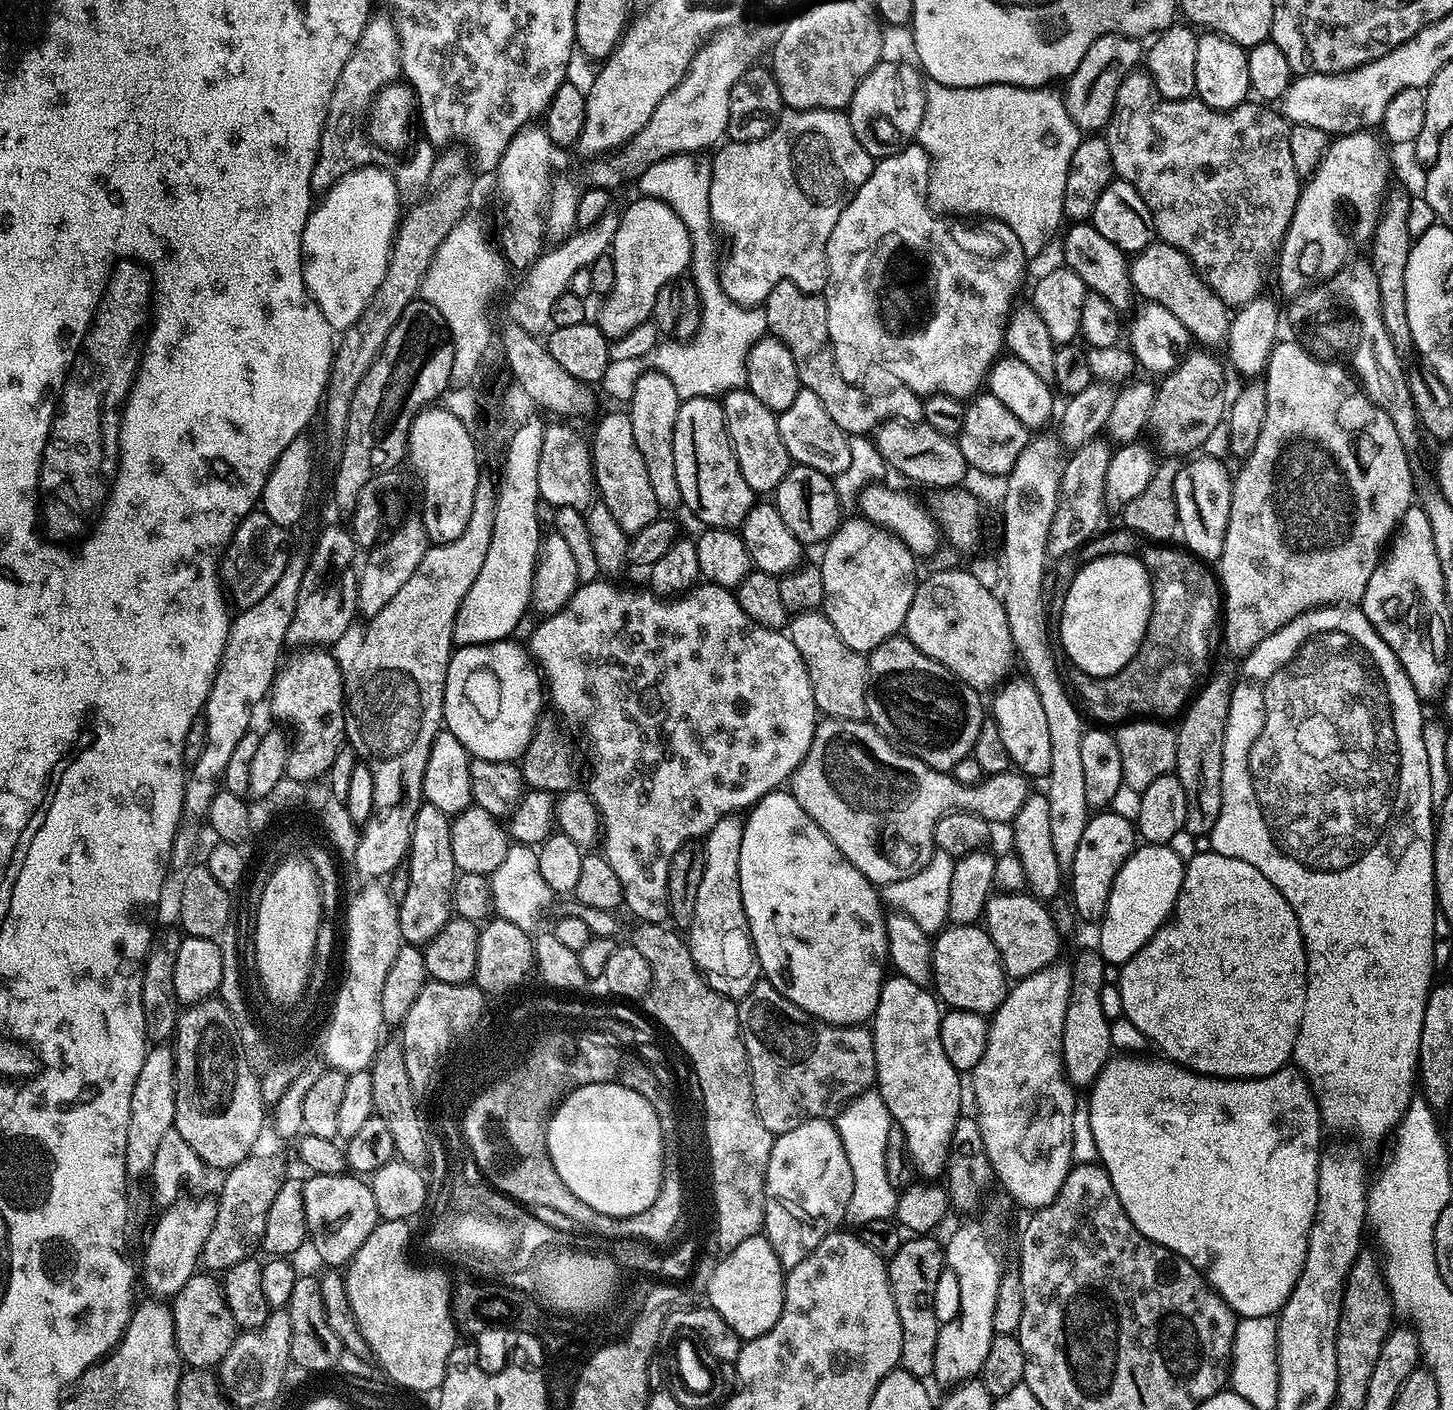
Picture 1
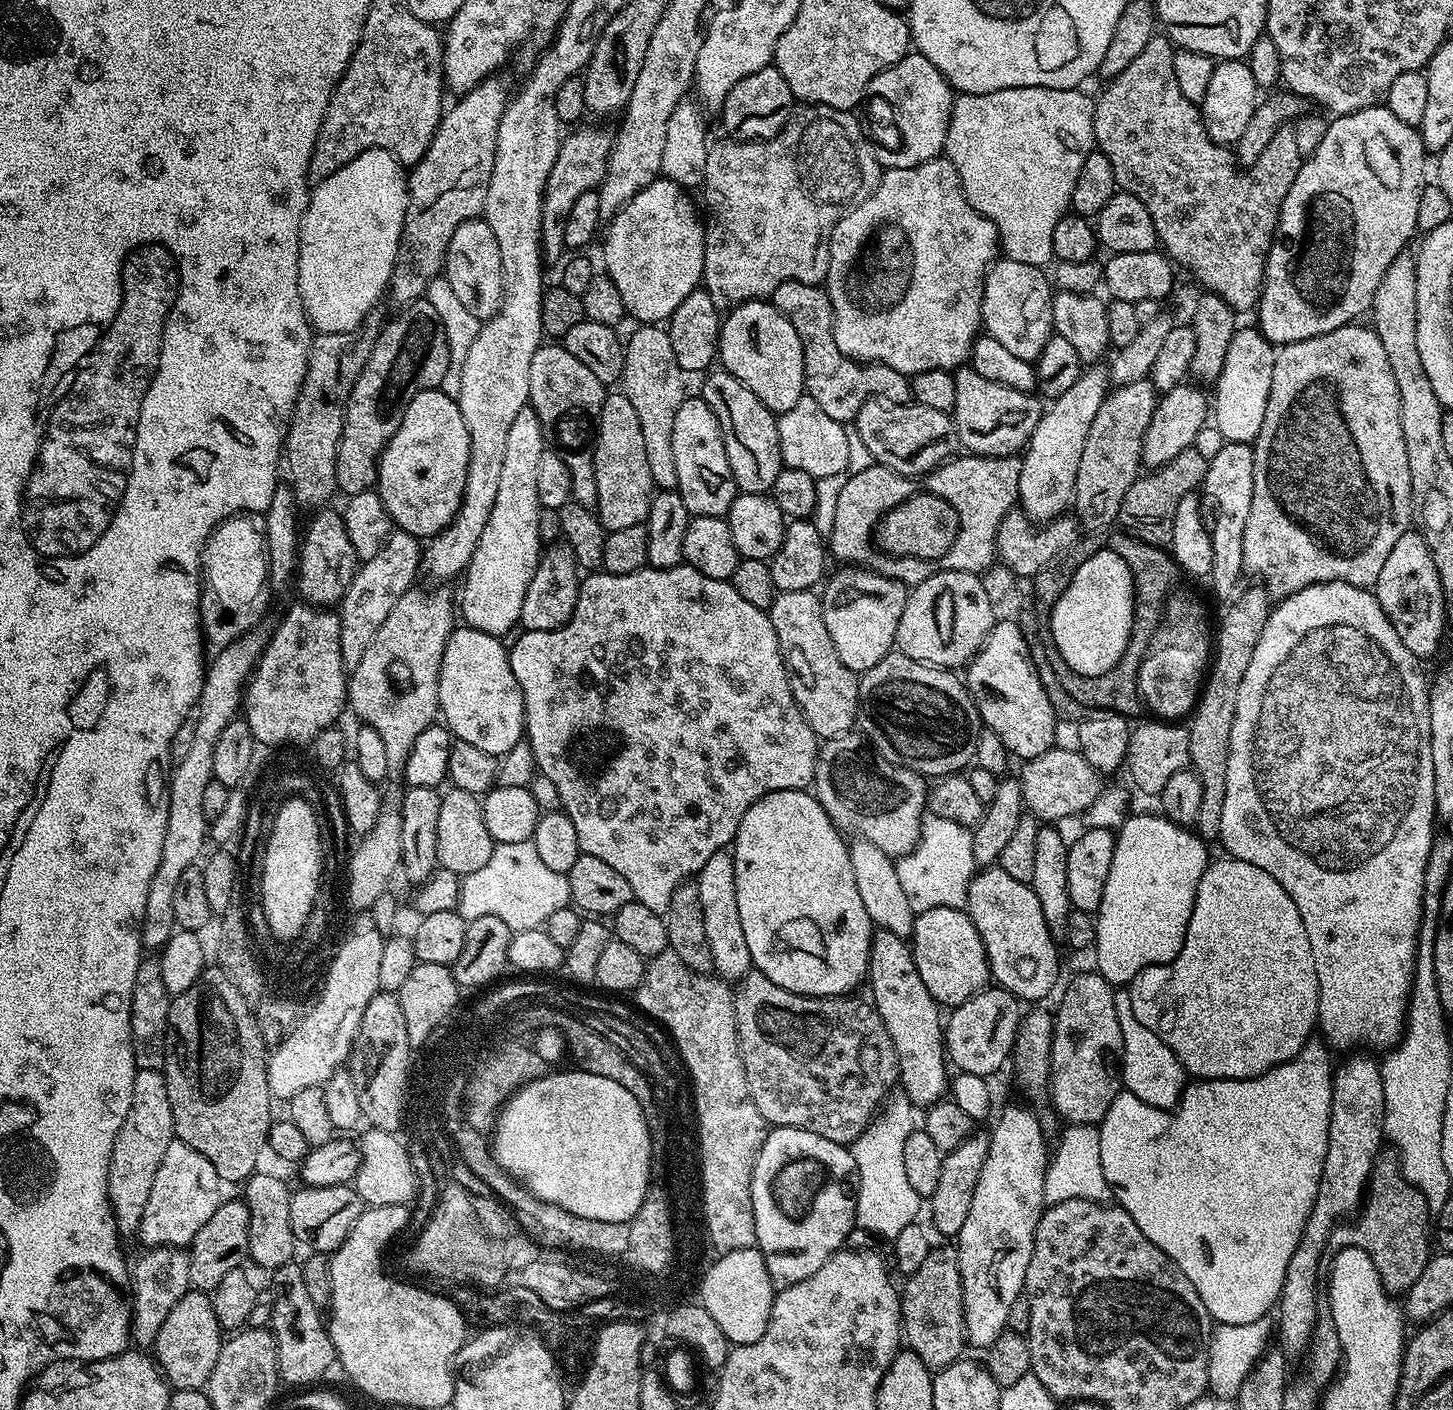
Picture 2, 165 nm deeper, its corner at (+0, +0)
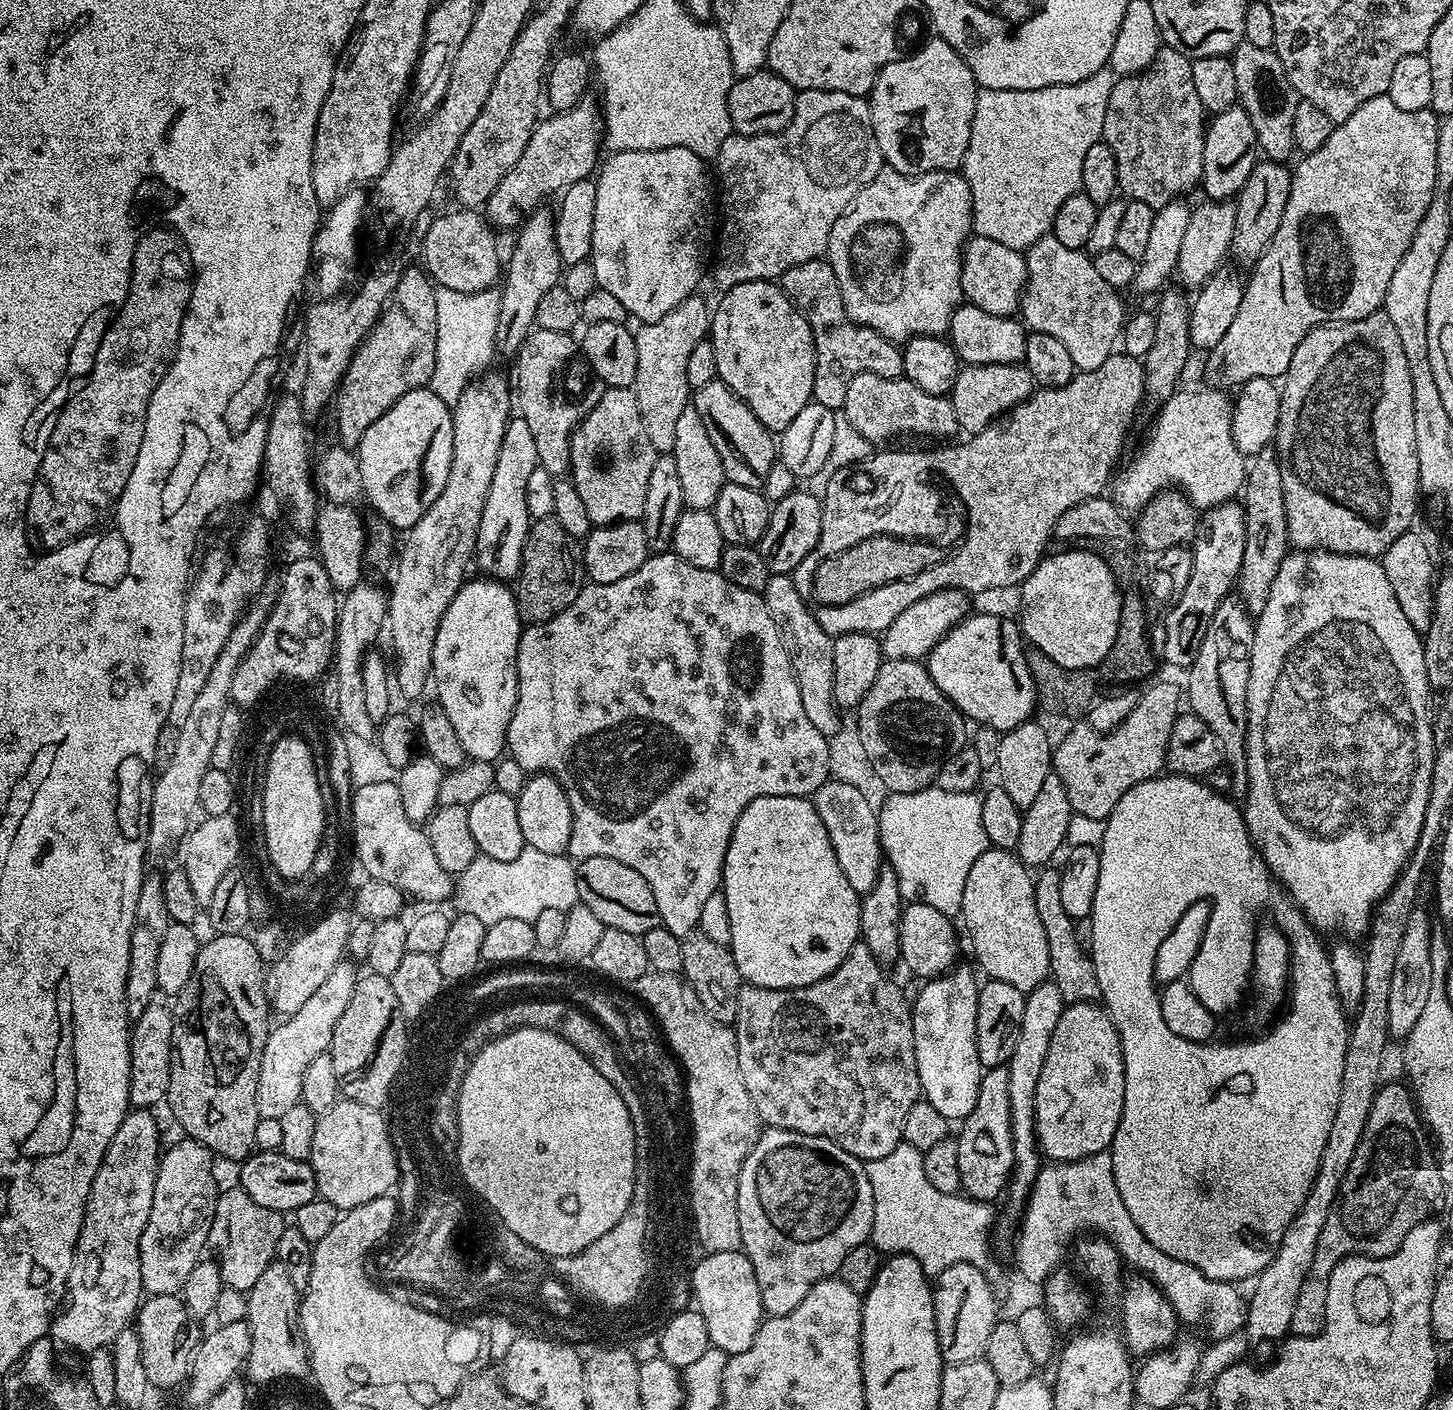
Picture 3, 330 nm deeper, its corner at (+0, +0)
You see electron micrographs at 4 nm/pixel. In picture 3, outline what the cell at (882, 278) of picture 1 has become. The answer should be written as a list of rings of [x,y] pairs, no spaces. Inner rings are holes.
[[[881,166],[876,177],[856,196],[852,207],[834,222],[834,230],[830,230],[826,259],[834,270],[834,278],[838,278],[846,314],[855,324],[866,326],[893,342],[907,342],[914,336],[943,337],[954,310],[964,300],[964,244],[973,232],[970,186],[959,171],[907,176]]]

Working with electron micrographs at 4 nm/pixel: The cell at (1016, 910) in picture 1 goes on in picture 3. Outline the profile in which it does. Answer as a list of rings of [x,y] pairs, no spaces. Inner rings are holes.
[[[990,846],[978,858],[978,862],[974,862],[974,866],[970,866],[970,874],[966,874],[966,890],[962,890],[962,910],[959,919],[964,920],[964,928],[968,931],[968,940],[972,943],[972,952],[976,955],[976,960],[980,963],[979,971],[983,973],[987,979],[997,980],[998,982],[1006,982],[1010,986],[1014,986],[1014,990],[1027,993],[1034,990],[1034,986],[1038,986],[1041,982],[1049,979],[1050,973],[1050,946],[1046,946],[1046,930],[1042,930],[1042,921],[1038,918],[1038,906],[1034,906],[1034,876],[1029,869],[1025,868],[1020,857],[1013,854],[1007,848],[998,848]]]

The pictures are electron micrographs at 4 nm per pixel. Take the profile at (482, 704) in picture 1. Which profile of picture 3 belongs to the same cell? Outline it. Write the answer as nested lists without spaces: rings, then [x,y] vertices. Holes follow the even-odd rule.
[[[491,578],[479,579],[469,579],[463,584],[458,590],[458,594],[454,594],[450,606],[446,606],[446,614],[442,614],[442,622],[438,626],[438,638],[434,638],[434,658],[432,659],[432,675],[430,680],[434,688],[436,684],[435,699],[442,706],[446,718],[450,718],[450,726],[454,726],[454,734],[458,734],[458,742],[462,742],[462,750],[466,750],[466,754],[471,759],[495,762],[501,759],[502,753],[505,751],[510,718],[516,705],[516,651],[520,641],[522,621],[518,614],[518,606],[516,605],[513,589],[507,583]]]

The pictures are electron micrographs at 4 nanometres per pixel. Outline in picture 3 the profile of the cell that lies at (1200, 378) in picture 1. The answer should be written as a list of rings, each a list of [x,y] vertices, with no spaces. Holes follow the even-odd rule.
[[[1261,159],[1253,166],[1250,178],[1246,178],[1242,190],[1235,197],[1236,217],[1230,256],[1233,261],[1237,260],[1237,265],[1255,265],[1262,253],[1267,250],[1274,234],[1278,234],[1282,214],[1286,211],[1286,202],[1290,202],[1293,169],[1287,168],[1288,166],[1287,163],[1278,160]]]

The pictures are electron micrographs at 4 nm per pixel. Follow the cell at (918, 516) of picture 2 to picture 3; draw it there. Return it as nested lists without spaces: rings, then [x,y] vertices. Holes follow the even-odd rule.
[[[880,534],[824,559],[815,574],[813,597],[818,598],[820,604],[848,603],[878,586],[908,580],[914,574],[943,560],[944,553],[938,547],[918,540],[904,539],[902,536]]]

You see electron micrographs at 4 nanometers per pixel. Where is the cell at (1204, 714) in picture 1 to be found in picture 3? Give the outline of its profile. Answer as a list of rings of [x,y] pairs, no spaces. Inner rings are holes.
[[[1267,446],[1247,465],[1242,489],[1242,507],[1246,522],[1246,550],[1238,581],[1238,595],[1249,613],[1258,614],[1270,598],[1270,586],[1290,551],[1286,526],[1286,502],[1282,494],[1282,470],[1275,447]]]

